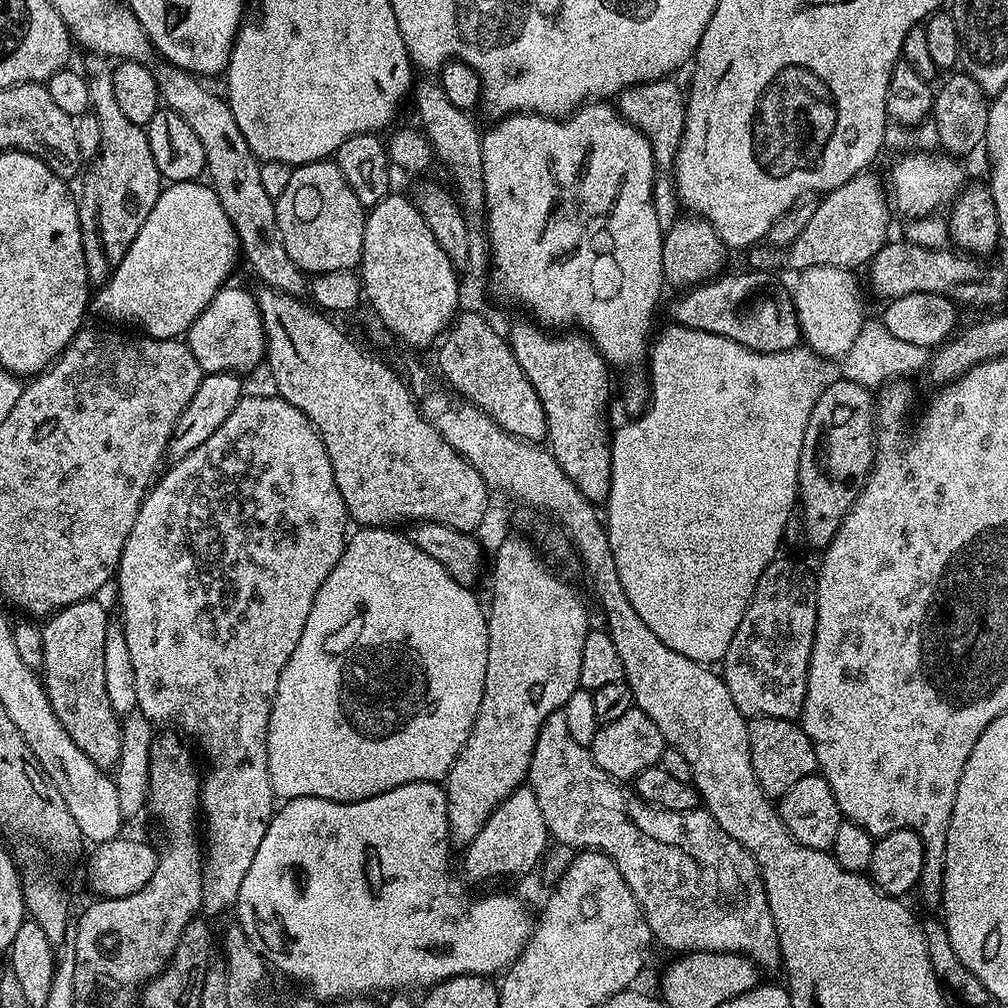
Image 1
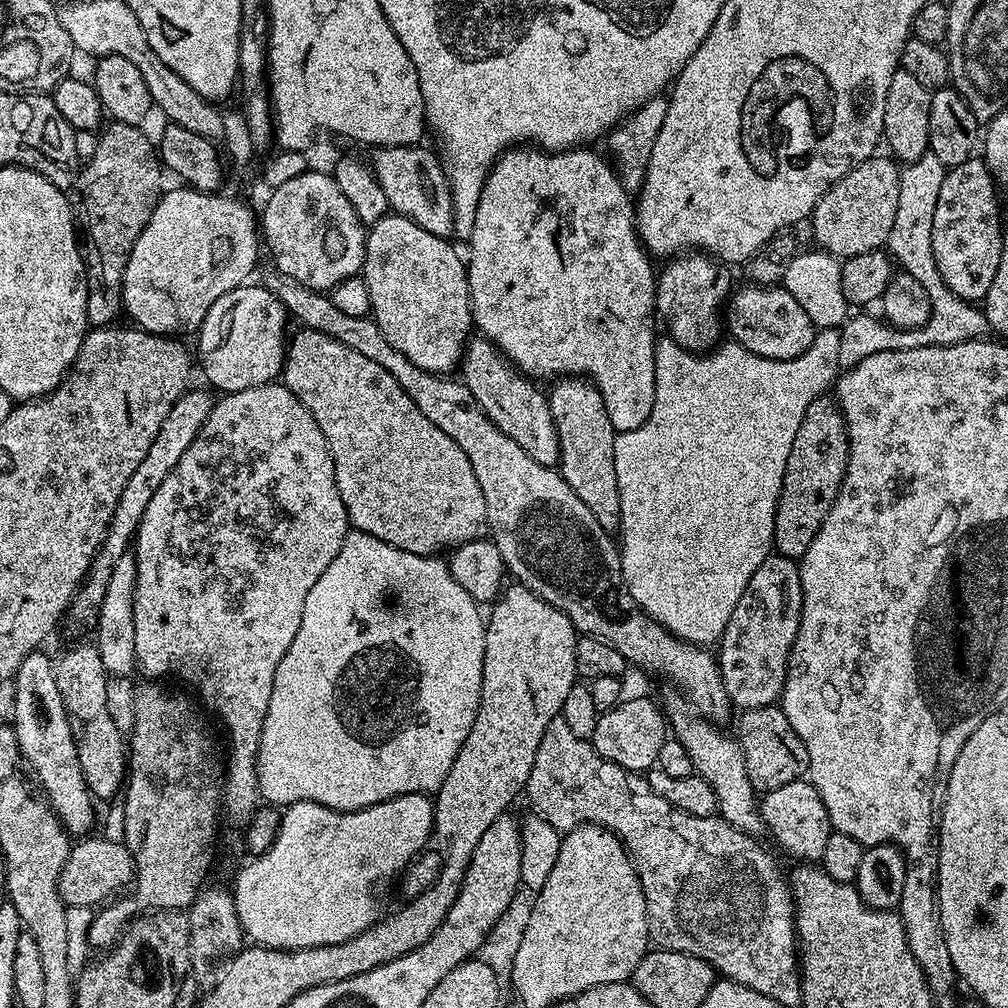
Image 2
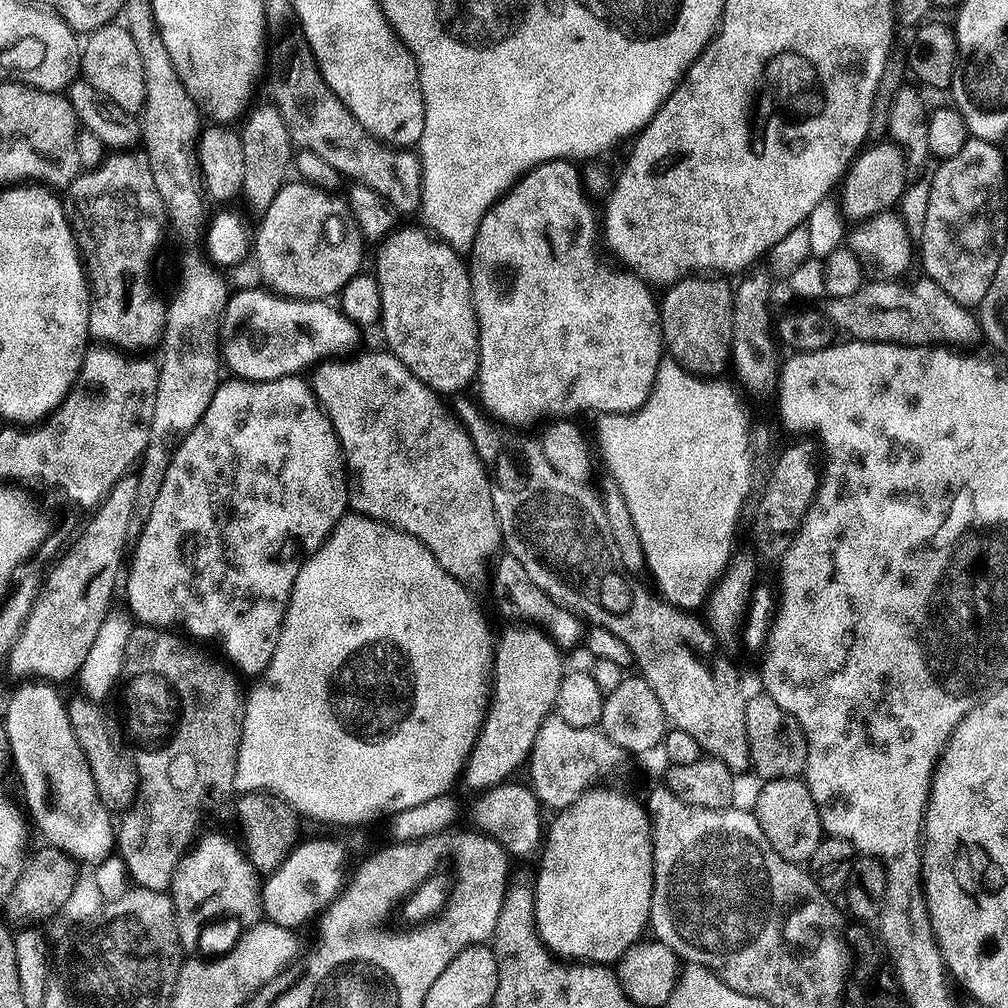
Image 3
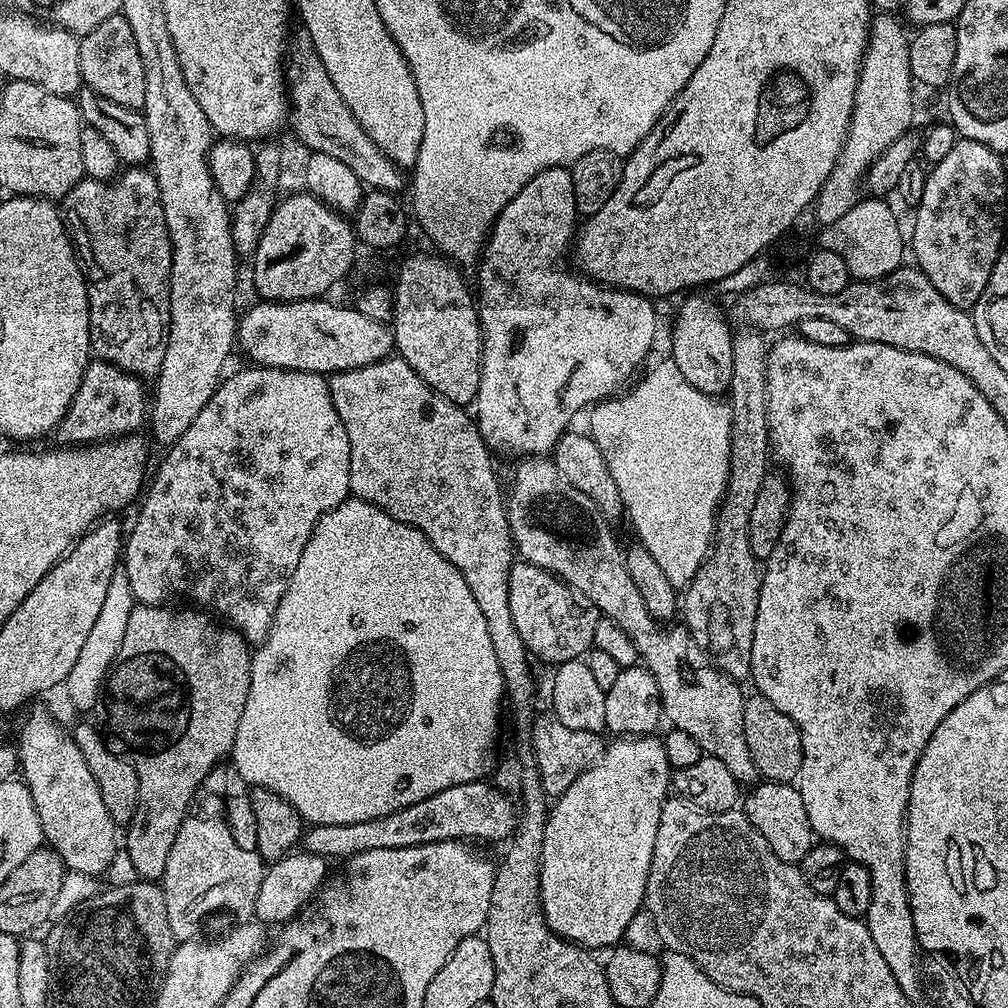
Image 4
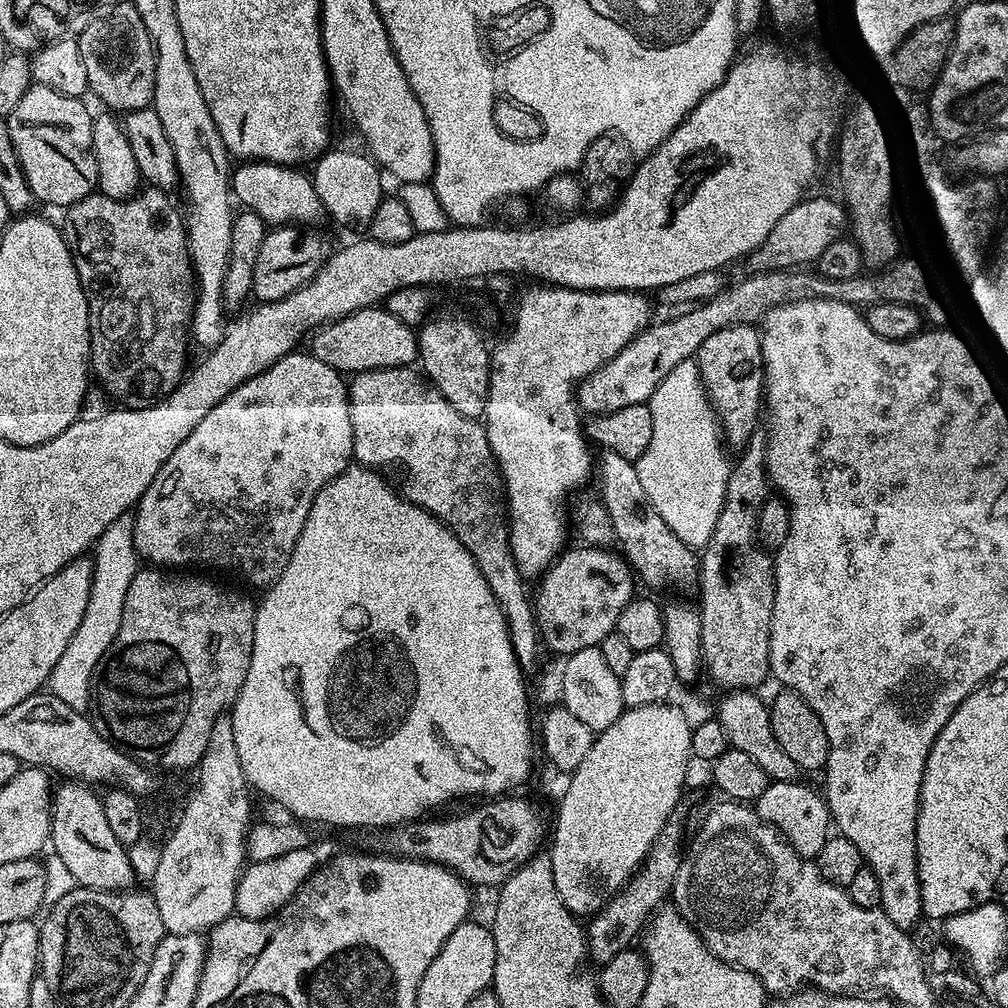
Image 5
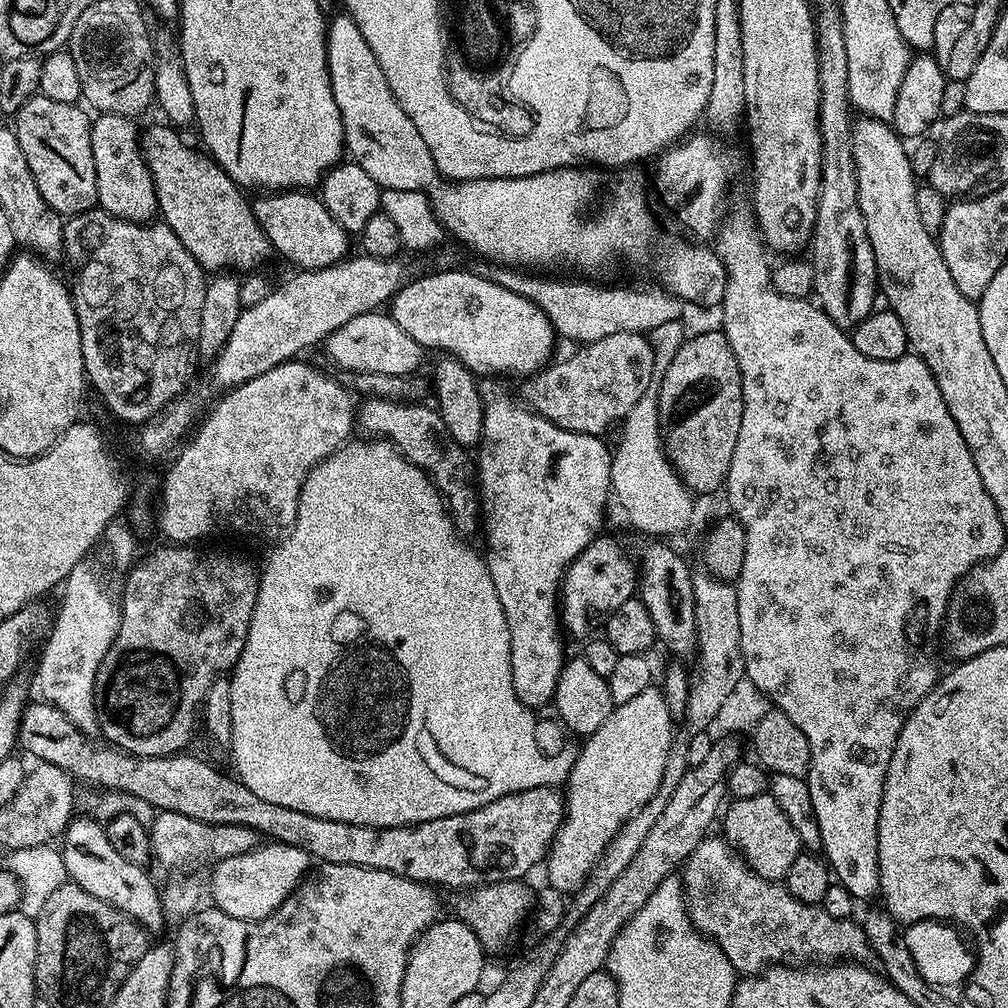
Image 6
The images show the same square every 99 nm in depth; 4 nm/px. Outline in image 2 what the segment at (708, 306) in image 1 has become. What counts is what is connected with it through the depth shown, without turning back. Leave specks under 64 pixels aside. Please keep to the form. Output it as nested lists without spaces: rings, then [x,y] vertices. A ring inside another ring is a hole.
[[[747,286],[737,287],[726,304],[726,328],[732,331],[731,339],[748,351],[766,359],[796,359],[809,350],[814,342],[818,328],[809,314],[794,300],[794,295],[783,286]]]

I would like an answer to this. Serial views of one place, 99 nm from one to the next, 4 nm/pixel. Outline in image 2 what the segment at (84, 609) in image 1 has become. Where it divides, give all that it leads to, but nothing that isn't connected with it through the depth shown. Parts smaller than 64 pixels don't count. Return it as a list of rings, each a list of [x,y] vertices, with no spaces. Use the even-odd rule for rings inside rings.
[[[88,642],[70,649],[61,660],[55,661],[54,667],[58,694],[62,694],[66,718],[74,734],[78,762],[88,791],[97,801],[115,801],[125,787],[130,760],[126,755],[125,733],[118,730],[110,714],[110,706],[106,706],[106,686],[109,677],[105,673],[95,643]]]

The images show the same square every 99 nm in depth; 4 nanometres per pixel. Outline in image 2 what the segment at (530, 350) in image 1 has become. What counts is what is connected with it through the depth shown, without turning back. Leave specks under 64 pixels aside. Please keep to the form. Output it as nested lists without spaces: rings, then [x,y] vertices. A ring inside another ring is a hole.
[[[560,378],[552,386],[552,392],[549,391],[547,397],[560,443],[559,474],[570,490],[586,502],[586,507],[607,532],[619,533],[622,498],[618,494],[618,474],[614,470],[614,442],[618,433],[610,422],[606,402],[588,378]]]

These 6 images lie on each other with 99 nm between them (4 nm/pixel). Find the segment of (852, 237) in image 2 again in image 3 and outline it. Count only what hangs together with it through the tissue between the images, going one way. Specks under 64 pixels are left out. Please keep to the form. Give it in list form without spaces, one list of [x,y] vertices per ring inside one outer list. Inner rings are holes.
[[[891,141],[863,149],[849,165],[840,184],[838,207],[841,215],[852,222],[863,222],[895,207],[908,184],[906,157],[899,146]],[[850,219],[850,220],[849,220]]]

